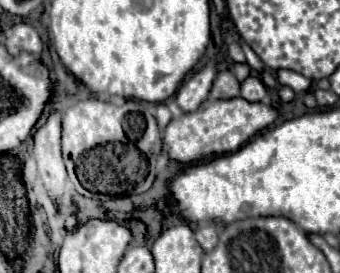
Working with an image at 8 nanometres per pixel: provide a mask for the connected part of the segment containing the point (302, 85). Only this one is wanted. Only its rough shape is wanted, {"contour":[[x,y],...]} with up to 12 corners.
{"contour":[[278,70],[280,84],[296,94],[310,92],[312,82],[292,70]]}

